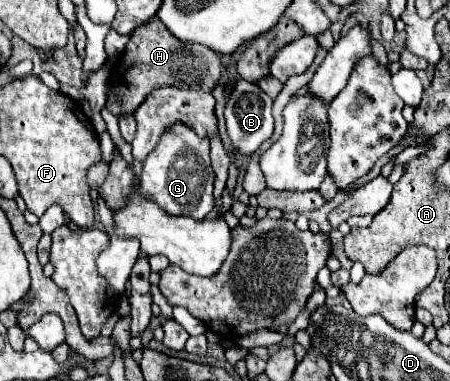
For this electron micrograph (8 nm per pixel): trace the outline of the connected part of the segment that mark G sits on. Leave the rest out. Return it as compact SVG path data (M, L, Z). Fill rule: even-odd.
M176 122L174 126L170 126L170 130L166 130L158 146L150 152L150 156L144 162L144 170L140 174L142 194L144 196L148 194L148 198L154 200L168 214L174 214L174 216L186 214L196 220L204 220L204 216L214 208L214 196L212 196L214 172L210 170L208 152L210 152L208 140L198 138L194 130L190 130L182 122ZM174 156L178 158L172 166Z

